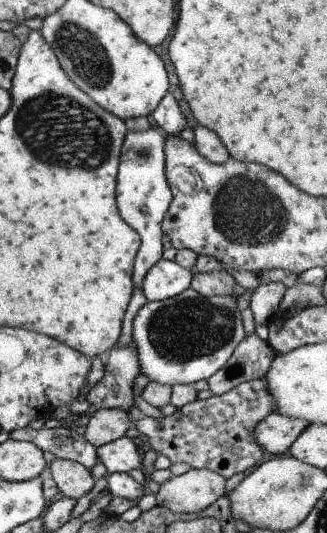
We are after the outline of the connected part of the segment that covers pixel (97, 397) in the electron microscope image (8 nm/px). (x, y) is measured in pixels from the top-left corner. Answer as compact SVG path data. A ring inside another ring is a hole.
M129 340L127 346L113 346L102 359L103 376L84 391L81 403L86 401L87 405L100 409L117 408L129 414L132 405L135 407L133 382L141 372L135 342Z

